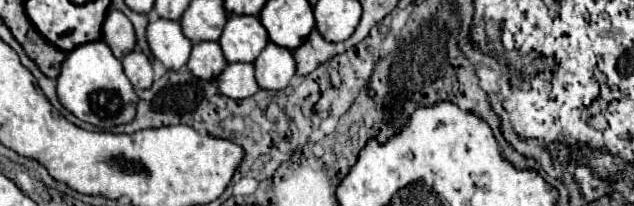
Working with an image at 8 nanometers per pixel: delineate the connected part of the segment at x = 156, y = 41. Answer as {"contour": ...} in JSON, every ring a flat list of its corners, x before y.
{"contour":[[154,17,148,25,148,45,152,55,164,63,166,69,182,69,190,57,192,41,182,33,180,21]]}

